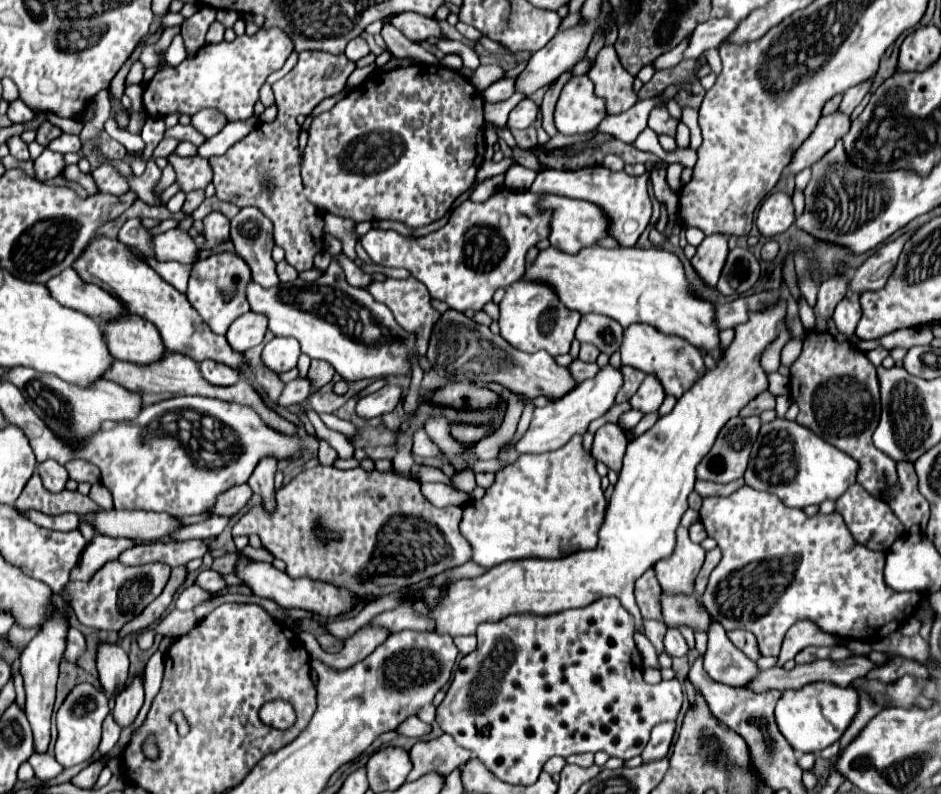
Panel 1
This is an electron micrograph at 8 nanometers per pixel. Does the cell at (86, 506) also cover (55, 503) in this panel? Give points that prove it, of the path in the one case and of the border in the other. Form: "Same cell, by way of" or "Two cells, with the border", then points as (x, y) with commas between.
Same cell, by way of (70, 505)

